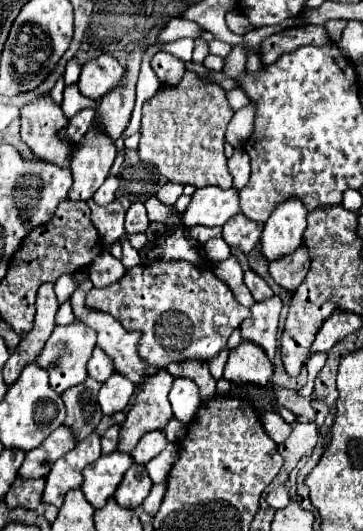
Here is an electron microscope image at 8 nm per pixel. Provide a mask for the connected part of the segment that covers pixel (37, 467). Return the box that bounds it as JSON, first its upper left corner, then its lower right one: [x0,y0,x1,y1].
[18,424,76,478]

